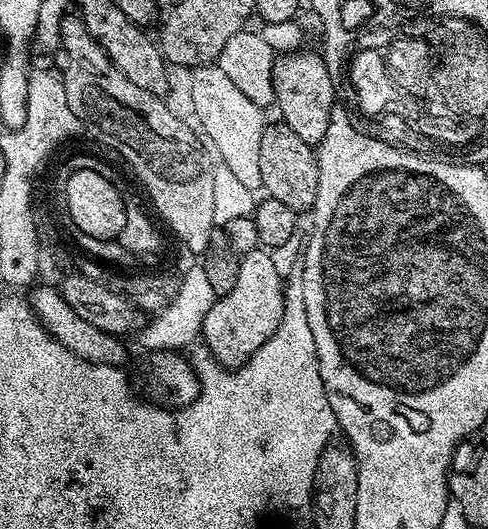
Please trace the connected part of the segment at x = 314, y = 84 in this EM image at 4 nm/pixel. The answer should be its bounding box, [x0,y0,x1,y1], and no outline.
[274,50,337,147]

